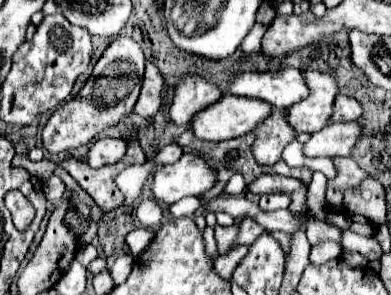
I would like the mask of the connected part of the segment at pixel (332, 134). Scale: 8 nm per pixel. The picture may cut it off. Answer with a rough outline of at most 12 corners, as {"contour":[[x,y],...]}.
{"contour":[[357,122],[329,124],[311,134],[303,154],[349,156],[361,136]]}

